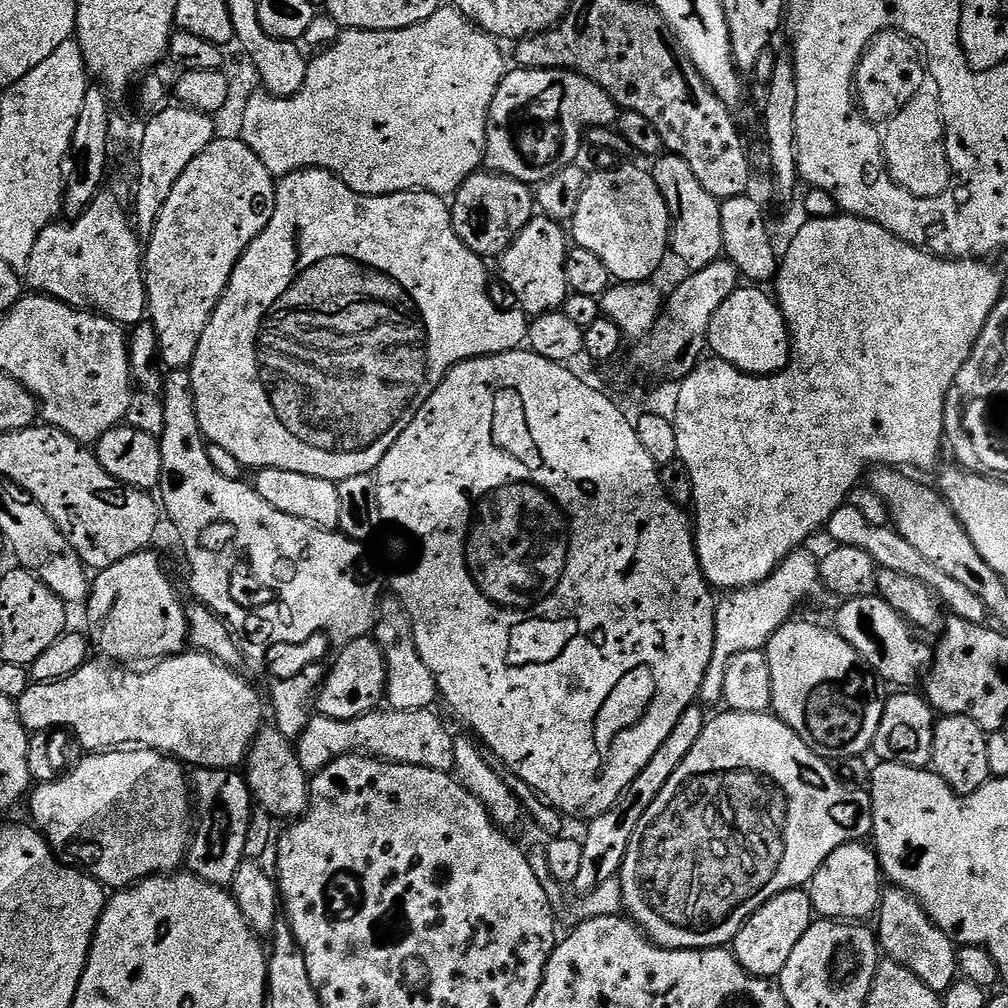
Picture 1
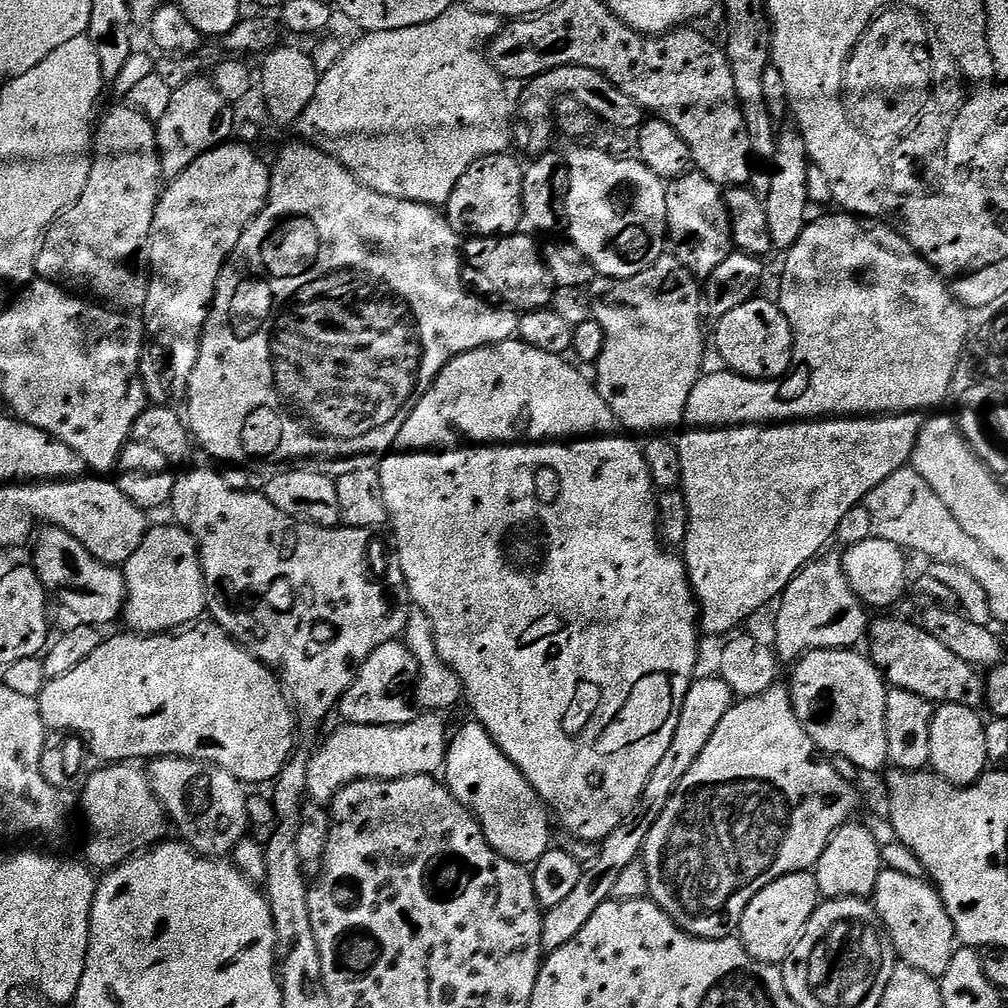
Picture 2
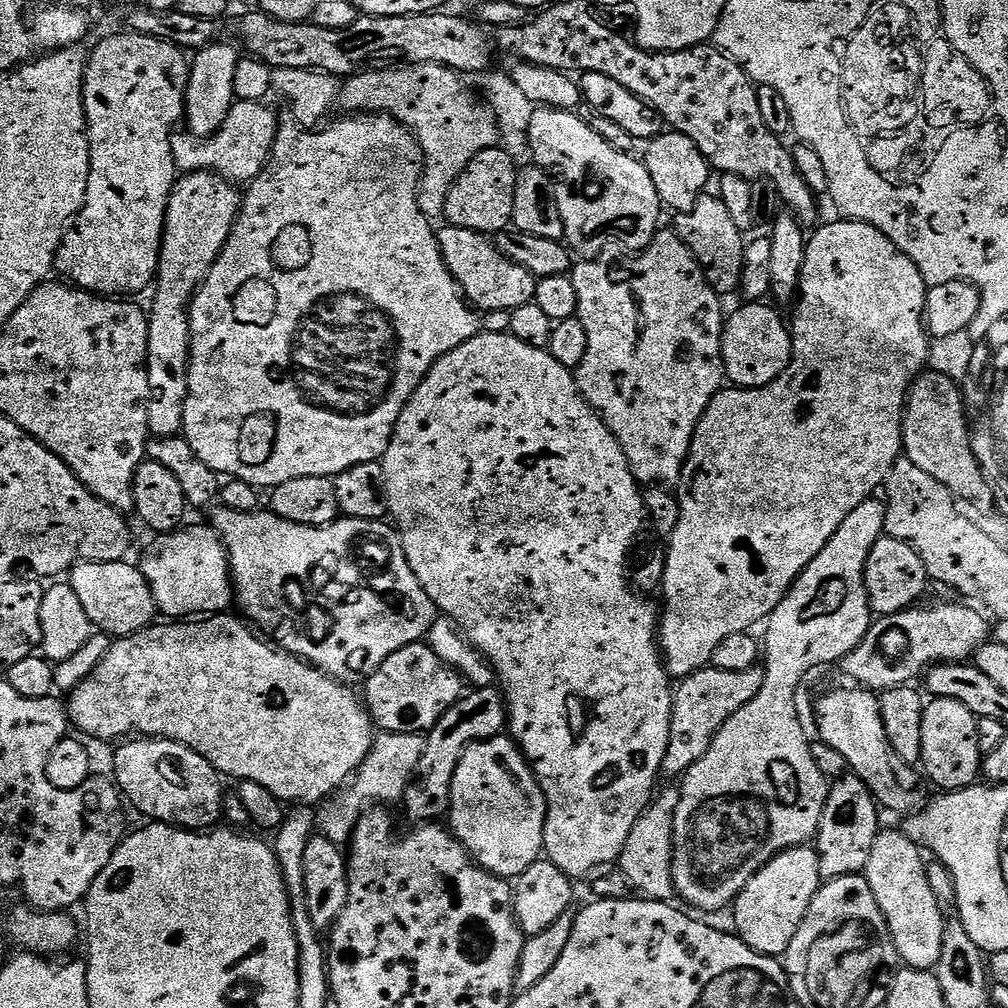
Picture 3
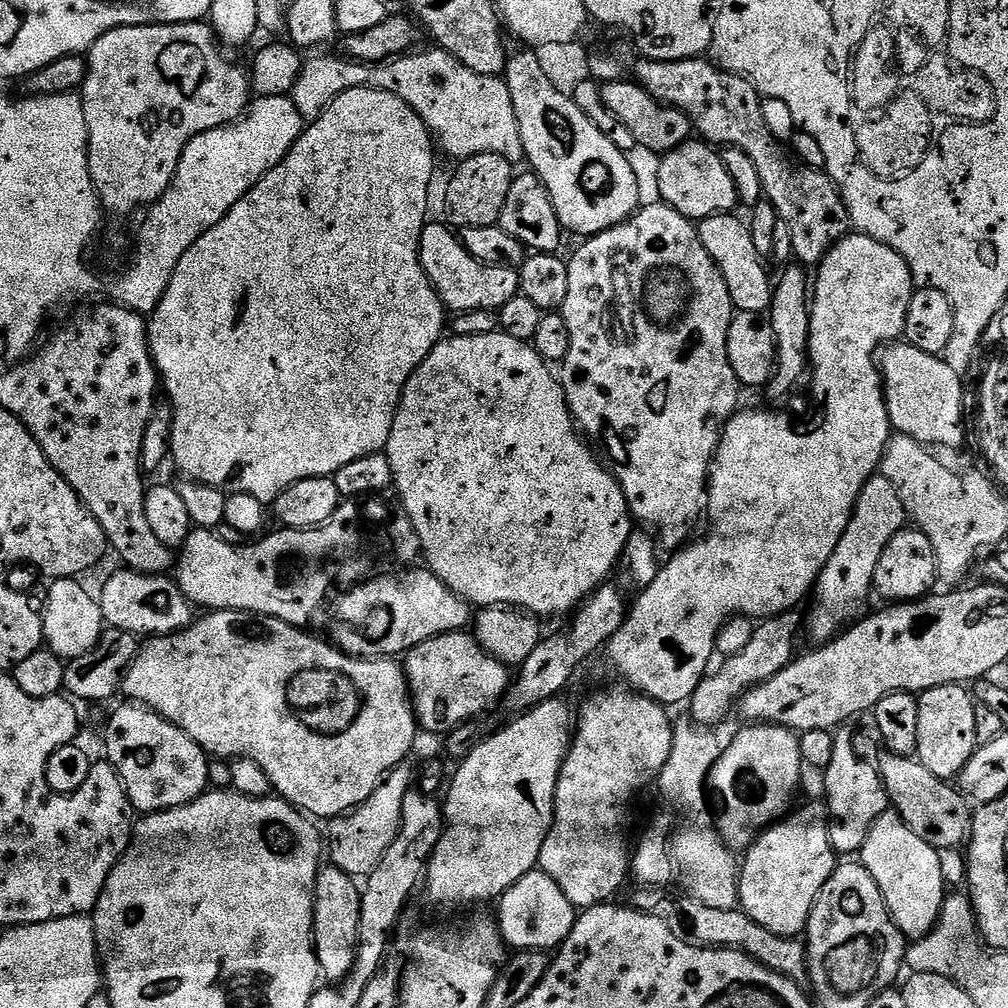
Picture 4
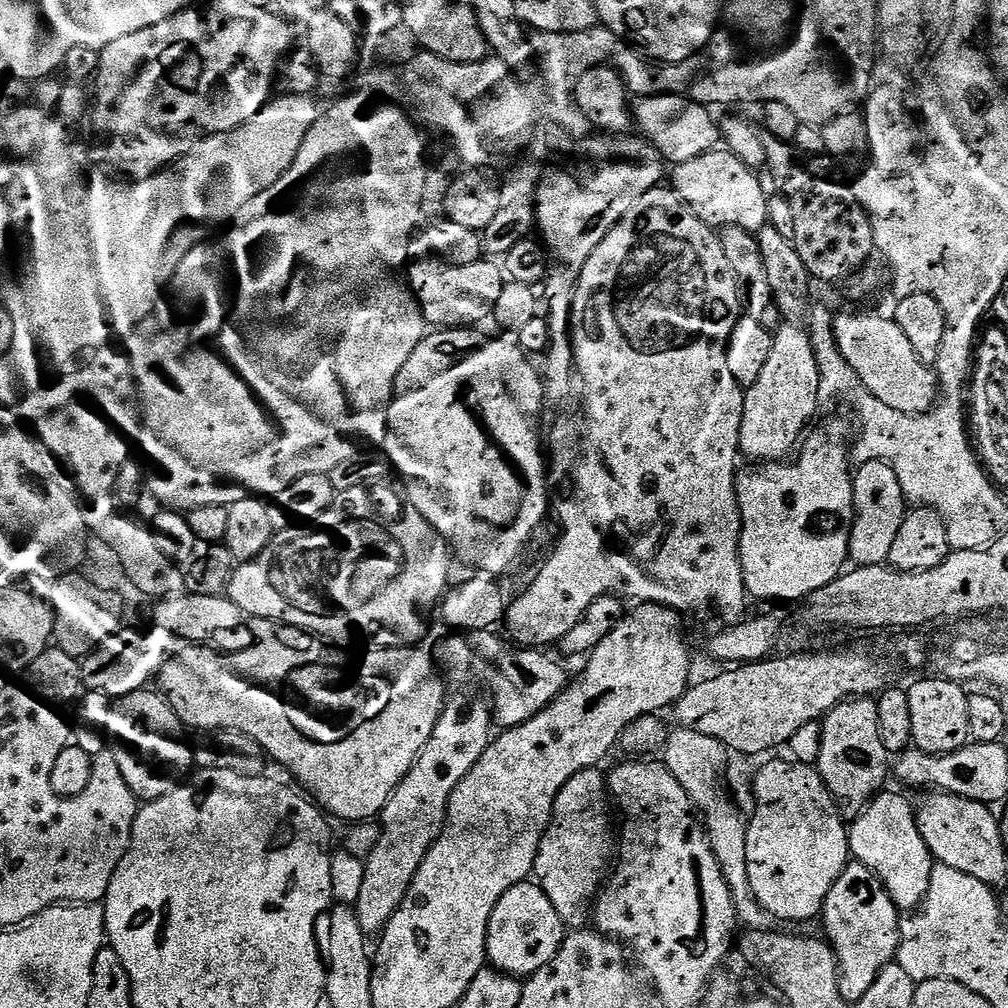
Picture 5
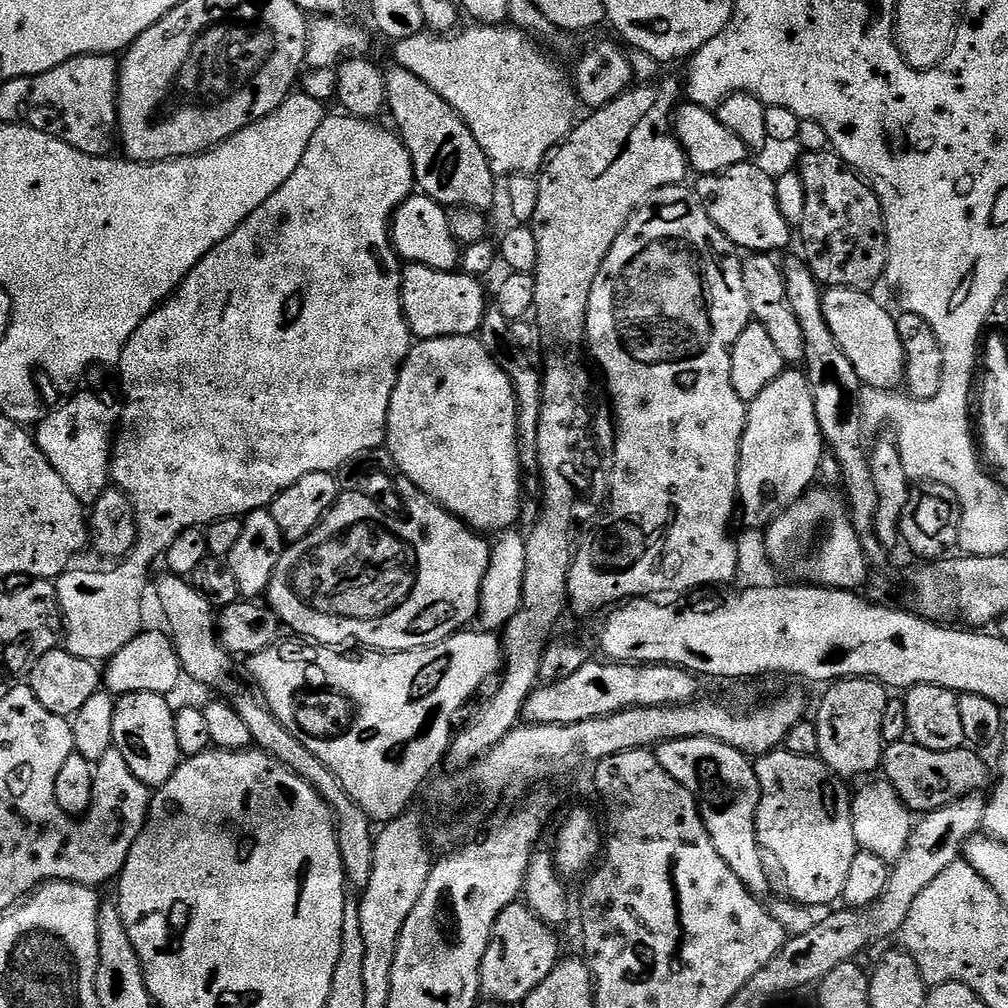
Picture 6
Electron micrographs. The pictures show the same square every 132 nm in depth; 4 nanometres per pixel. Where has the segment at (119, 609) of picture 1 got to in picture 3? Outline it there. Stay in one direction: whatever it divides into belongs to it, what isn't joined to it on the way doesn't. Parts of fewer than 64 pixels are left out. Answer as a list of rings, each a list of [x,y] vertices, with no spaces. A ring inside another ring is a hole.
[[[188,522],[173,532],[162,532],[152,539],[156,540],[149,542],[144,557],[138,560],[138,567],[154,594],[156,611],[161,617],[207,618],[227,613],[233,607],[234,589],[228,552],[211,523]]]

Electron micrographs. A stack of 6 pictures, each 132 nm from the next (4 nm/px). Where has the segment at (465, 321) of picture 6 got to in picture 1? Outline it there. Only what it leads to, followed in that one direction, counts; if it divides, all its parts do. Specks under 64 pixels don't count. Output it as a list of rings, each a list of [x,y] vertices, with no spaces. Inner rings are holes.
[[[543,214],[533,215],[522,234],[514,241],[504,255],[499,257],[500,276],[506,287],[512,291],[519,307],[529,317],[535,318],[547,312],[558,312],[568,301],[570,289],[566,282],[566,262],[570,236],[565,225],[559,220],[551,220]]]

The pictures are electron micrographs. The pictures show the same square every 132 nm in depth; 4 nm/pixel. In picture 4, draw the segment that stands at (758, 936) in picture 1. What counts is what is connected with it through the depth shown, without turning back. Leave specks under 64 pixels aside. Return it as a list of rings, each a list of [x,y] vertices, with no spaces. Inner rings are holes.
[[[816,804],[798,808],[789,811],[787,816],[765,828],[756,837],[755,842],[743,853],[740,868],[739,907],[742,911],[771,934],[793,938],[799,937],[807,929],[814,902],[838,863],[838,854],[830,842],[825,809]]]

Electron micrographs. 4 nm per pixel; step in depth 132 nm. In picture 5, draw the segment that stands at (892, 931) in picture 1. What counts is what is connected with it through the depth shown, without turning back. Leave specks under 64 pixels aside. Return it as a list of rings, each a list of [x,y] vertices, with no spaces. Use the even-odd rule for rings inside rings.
[[[885,790],[851,821],[848,829],[848,850],[851,859],[864,864],[884,883],[901,913],[908,914],[919,908],[930,890],[932,852],[920,833],[916,821],[917,809],[903,796],[905,793]]]

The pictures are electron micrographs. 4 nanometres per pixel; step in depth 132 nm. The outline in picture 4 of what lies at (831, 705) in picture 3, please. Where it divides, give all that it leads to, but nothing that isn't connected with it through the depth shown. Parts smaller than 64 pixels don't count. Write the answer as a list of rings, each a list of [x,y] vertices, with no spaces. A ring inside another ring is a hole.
[[[889,751],[883,755],[878,767],[891,811],[898,813],[902,822],[931,848],[945,850],[956,848],[960,843],[961,847],[970,832],[970,808],[959,791],[949,781],[930,774],[930,770],[913,757],[896,756]]]

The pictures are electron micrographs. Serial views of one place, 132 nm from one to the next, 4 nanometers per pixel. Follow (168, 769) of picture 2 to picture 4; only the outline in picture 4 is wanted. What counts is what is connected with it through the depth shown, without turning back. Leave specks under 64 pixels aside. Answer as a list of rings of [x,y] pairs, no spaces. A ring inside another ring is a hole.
[[[124,702],[124,705],[108,720],[108,729],[104,732],[104,744],[108,747],[107,763],[116,769],[116,775],[124,784],[128,801],[140,814],[165,812],[196,800],[209,791],[208,765],[210,757],[203,748],[197,746],[178,726],[162,718],[151,708],[135,702]]]

